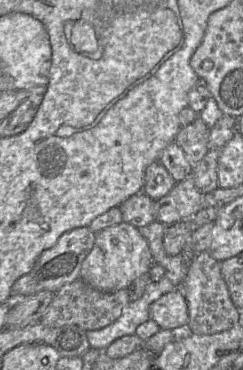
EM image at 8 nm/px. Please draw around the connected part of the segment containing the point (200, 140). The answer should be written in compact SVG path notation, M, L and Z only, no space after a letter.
M197 117L189 125L180 128L175 141L184 151L187 161L194 167L209 151L210 128Z

